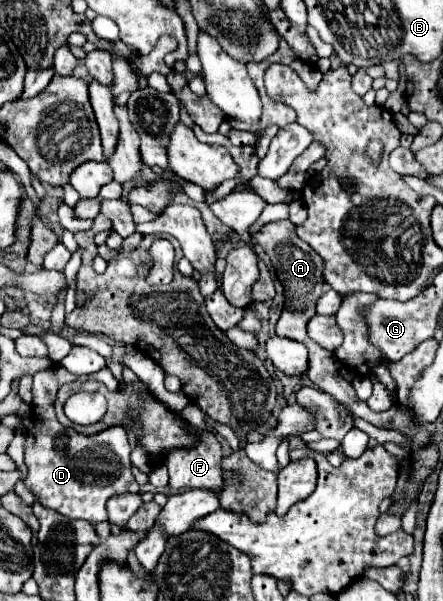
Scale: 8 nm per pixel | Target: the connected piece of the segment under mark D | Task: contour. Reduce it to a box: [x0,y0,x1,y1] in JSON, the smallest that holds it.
[24,364,140,522]

